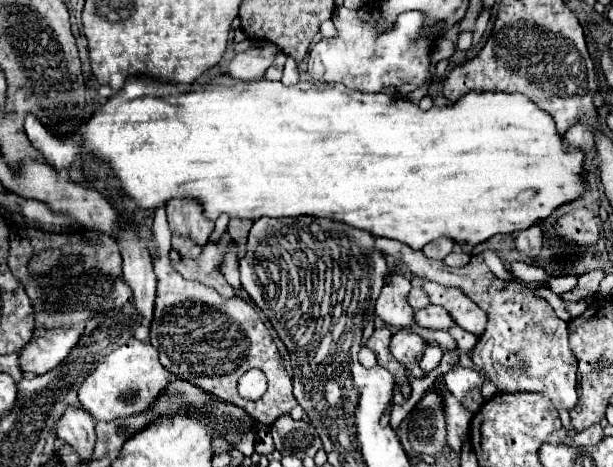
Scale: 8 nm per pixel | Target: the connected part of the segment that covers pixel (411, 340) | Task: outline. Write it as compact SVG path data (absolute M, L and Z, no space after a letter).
M399 329L393 337L391 337L391 345L389 345L393 357L403 363L415 377L423 377L423 371L417 365L417 357L423 355L425 351L425 341L413 333L411 329Z

